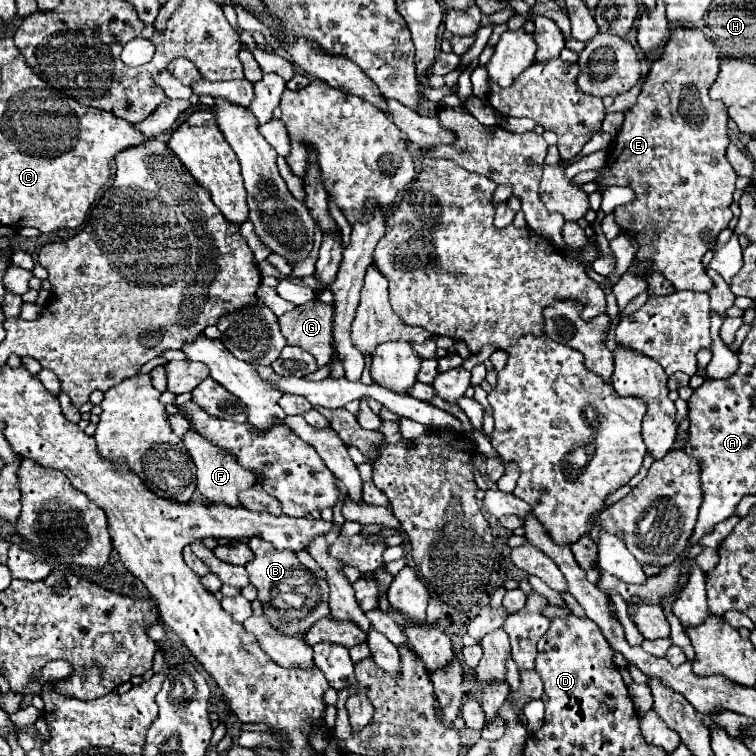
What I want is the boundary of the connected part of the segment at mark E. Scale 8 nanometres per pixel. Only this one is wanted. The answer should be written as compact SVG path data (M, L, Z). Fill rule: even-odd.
M676 28L664 46L660 58L652 64L638 102L626 110L626 120L622 130L616 136L616 146L610 154L608 164L602 168L602 190L608 186L630 186L636 192L636 200L614 210L616 222L638 242L636 260L650 260L652 270L668 278L676 290L696 290L706 292L712 288L710 276L702 266L702 256L708 252L708 244L702 242L700 232L710 230L712 236L718 236L732 218L730 202L734 194L736 172L726 160L726 148L730 144L726 122L728 112L724 102L712 100L708 90L718 76L720 54L714 42L694 28Z

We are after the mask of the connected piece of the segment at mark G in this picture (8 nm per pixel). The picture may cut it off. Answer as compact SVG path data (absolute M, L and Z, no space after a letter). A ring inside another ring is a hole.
M310 300L294 310L278 316L278 326L290 346L308 350L318 366L326 366L334 358L332 346L332 306Z

